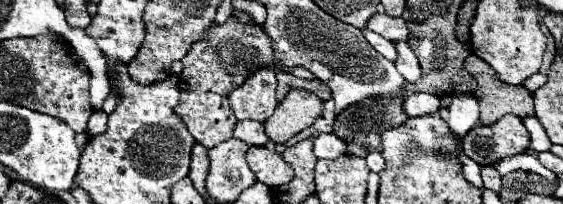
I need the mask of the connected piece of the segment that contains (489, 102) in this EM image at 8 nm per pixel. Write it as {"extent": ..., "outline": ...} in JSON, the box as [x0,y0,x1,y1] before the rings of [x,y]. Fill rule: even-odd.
{"extent":[465,55,533,125],"outline":[[[469,55],[465,61],[465,69],[477,79],[477,91],[475,97],[481,105],[481,123],[489,125],[501,119],[503,115],[511,113],[517,117],[533,117],[533,93],[527,91],[523,85],[509,85],[503,83],[483,59],[477,55]]]}

